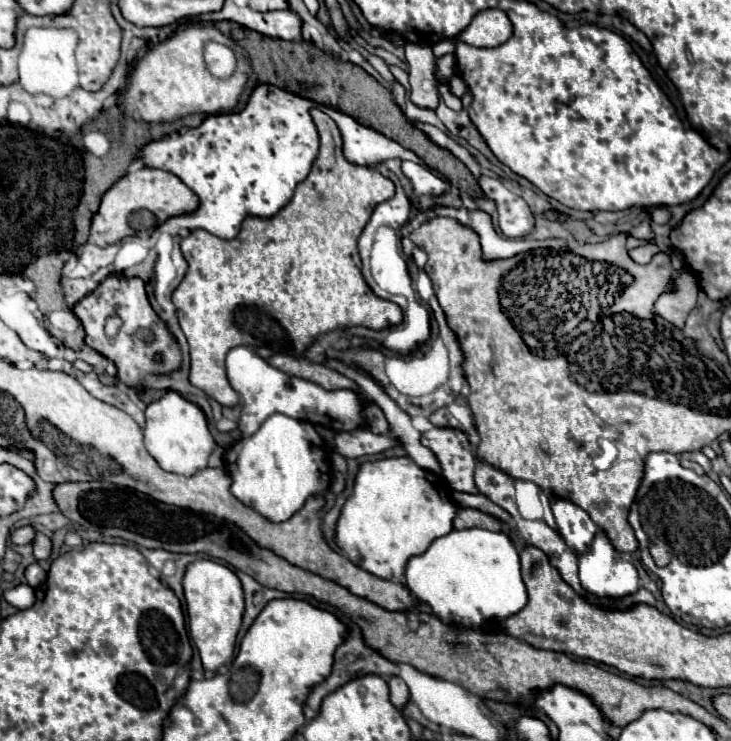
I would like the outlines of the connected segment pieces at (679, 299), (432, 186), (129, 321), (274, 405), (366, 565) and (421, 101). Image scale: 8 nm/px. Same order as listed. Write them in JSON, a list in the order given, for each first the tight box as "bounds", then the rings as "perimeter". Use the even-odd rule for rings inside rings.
[{"bounds":[653,271,699,329],"perimeter":[[[683,271],[681,277],[677,279],[675,291],[663,293],[655,301],[653,315],[663,317],[665,321],[669,321],[677,329],[683,329],[685,317],[689,315],[689,311],[697,303],[697,293],[699,293],[699,285],[697,285],[695,277],[689,271]]]},{"bounds":[403,161,445,197],"perimeter":[[[405,161],[403,163],[403,173],[405,177],[413,183],[413,197],[421,197],[421,195],[441,195],[445,191],[445,181],[441,177],[437,177],[435,173],[431,173],[431,169]]]},{"bounds":[73,275,181,389],"perimeter":[[[109,275],[105,281],[99,283],[99,289],[83,297],[75,307],[73,313],[81,321],[85,329],[85,345],[107,357],[115,363],[119,381],[127,387],[139,389],[145,375],[157,373],[173,373],[181,363],[181,351],[177,341],[171,337],[167,325],[155,315],[149,305],[145,285],[139,277],[125,279],[119,275]],[[111,315],[119,315],[123,325],[115,337],[105,335],[105,321]],[[161,357],[161,359],[155,359]]]},{"bounds":[227,347,363,435],"perimeter":[[[235,347],[227,353],[227,377],[231,387],[241,395],[243,411],[241,411],[239,429],[243,435],[253,435],[261,427],[261,423],[273,413],[283,413],[287,417],[301,419],[313,425],[323,425],[337,433],[363,427],[361,413],[357,413],[361,405],[357,405],[357,397],[353,397],[349,389],[329,393],[315,383],[309,383],[297,377],[285,377],[283,371],[271,367],[251,347]]]},{"bounds":[335,457,457,579],"perimeter":[[[411,457],[365,461],[335,523],[335,543],[353,565],[381,579],[401,577],[409,557],[425,553],[437,537],[453,531],[457,509],[445,477],[421,469]]]},{"bounds":[405,43,447,109],"perimeter":[[[405,43],[405,59],[409,65],[409,99],[423,109],[437,109],[439,103],[439,85],[447,83],[435,73],[435,55],[427,45]]]}]

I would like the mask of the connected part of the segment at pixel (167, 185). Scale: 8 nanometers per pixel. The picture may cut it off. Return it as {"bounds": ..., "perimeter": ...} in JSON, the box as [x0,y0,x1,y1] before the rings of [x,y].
{"bounds":[91,167,197,247],"perimeter":[[[143,167],[139,171],[123,175],[119,181],[113,183],[111,189],[105,191],[105,195],[101,197],[101,207],[91,223],[91,239],[97,245],[105,247],[129,235],[149,237],[167,219],[189,215],[197,207],[197,195],[177,175],[155,167]]]}

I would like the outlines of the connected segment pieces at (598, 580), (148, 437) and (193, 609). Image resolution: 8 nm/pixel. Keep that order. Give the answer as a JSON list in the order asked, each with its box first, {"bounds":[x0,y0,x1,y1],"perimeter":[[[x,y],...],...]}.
[{"bounds":[579,531,639,599],"perimeter":[[[601,531],[593,539],[589,553],[579,557],[579,581],[587,593],[603,599],[621,599],[639,589],[637,569],[621,559],[621,553],[609,545]]]},{"bounds":[145,391,215,475],"perimeter":[[[169,391],[145,409],[145,417],[145,447],[161,469],[181,475],[193,475],[197,469],[207,467],[207,459],[211,455],[211,449],[215,447],[215,441],[207,429],[205,415],[197,405],[189,403],[179,393]]]},{"bounds":[183,559,245,671],"perimeter":[[[197,559],[191,563],[183,577],[183,591],[187,601],[187,617],[189,617],[189,633],[199,649],[201,663],[205,671],[217,671],[221,665],[233,659],[235,641],[241,627],[241,617],[245,611],[245,601],[241,593],[241,581],[237,575],[211,559]]]}]

